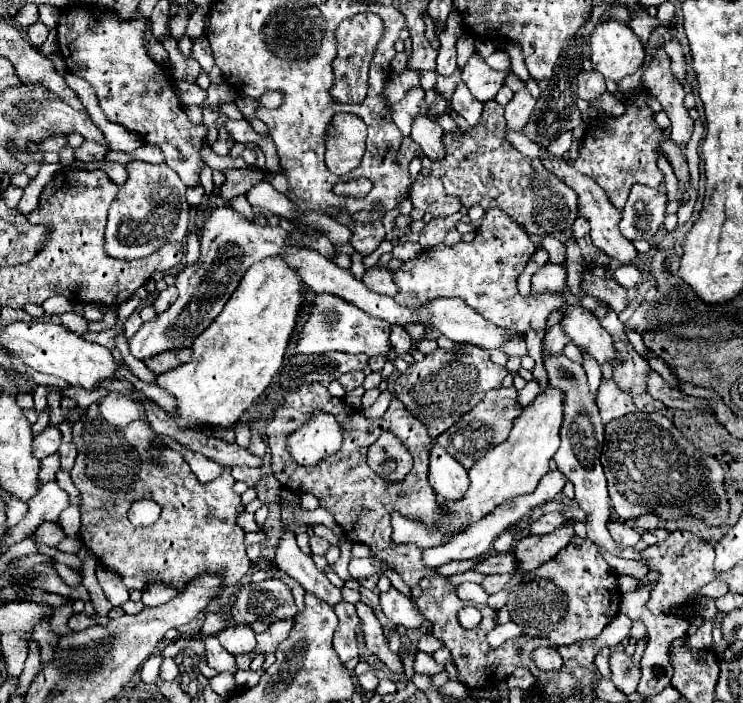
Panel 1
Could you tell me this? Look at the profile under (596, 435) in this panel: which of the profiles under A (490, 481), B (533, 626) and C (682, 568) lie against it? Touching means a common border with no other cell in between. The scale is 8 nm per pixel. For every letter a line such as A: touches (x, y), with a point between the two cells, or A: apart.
A: touches (563, 417)
B: touches (593, 542)
C: touches (643, 556)

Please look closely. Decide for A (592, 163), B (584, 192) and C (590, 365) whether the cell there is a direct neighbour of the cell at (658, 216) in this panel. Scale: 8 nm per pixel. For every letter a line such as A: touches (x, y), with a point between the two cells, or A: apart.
A: touches (636, 184)
B: touches (621, 231)
C: apart

